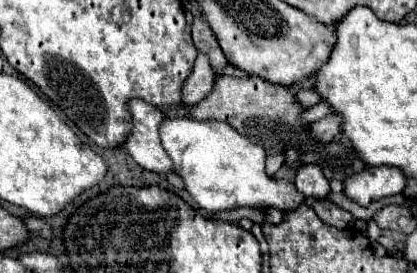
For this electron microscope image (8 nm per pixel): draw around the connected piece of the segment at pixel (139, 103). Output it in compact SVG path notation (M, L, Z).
M129 100L129 112L133 116L133 128L123 140L123 148L141 168L161 176L171 172L173 164L165 154L157 134L157 126L163 120L161 110L143 100Z

